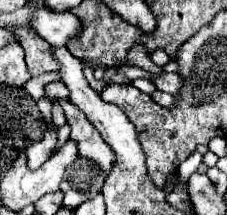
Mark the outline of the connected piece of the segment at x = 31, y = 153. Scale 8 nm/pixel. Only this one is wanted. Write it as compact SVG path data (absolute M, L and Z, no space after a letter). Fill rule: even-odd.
M47 122L47 130L45 130L43 138L39 142L31 144L27 150L29 168L39 168L41 164L45 164L51 158L51 154L57 148L57 132L59 132L59 128L53 122Z

